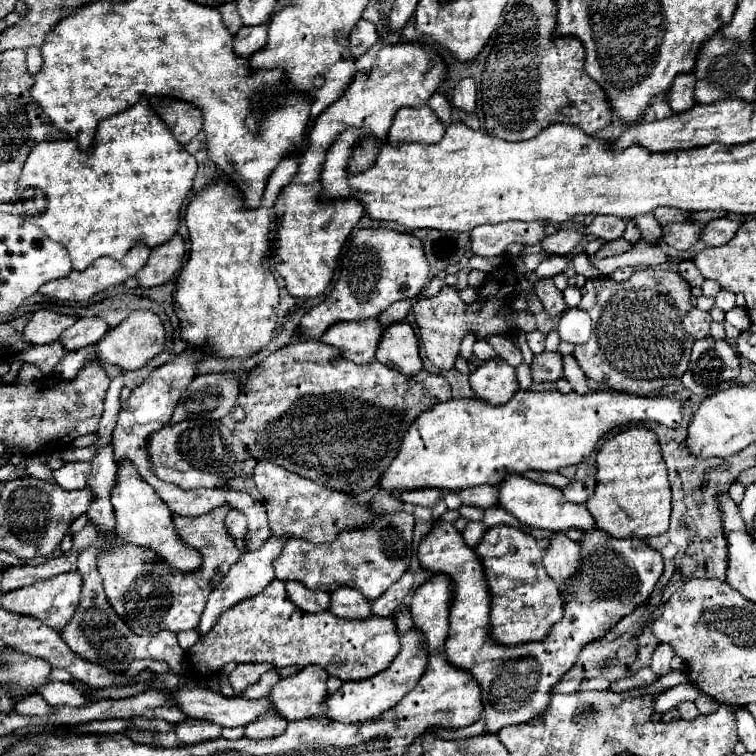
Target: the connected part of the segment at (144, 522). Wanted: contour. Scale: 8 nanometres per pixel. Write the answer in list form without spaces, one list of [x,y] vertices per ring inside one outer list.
[[[131,461],[119,463],[117,477],[111,487],[111,505],[115,509],[115,519],[117,519],[115,533],[123,541],[139,545],[139,547],[155,549],[163,561],[167,561],[169,565],[173,565],[175,569],[179,569],[183,573],[195,571],[199,567],[199,563],[201,563],[199,553],[195,549],[183,545],[183,541],[177,537],[169,507],[163,503],[163,499],[159,499],[155,489],[137,473],[137,467]]]

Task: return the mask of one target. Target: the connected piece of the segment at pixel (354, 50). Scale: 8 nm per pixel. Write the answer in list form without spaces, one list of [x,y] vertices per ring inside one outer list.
[[[359,19],[359,23],[353,27],[351,35],[349,35],[349,49],[351,49],[351,55],[357,59],[361,57],[363,53],[367,53],[375,43],[379,41],[379,33],[375,29],[373,23],[365,21],[365,19]]]

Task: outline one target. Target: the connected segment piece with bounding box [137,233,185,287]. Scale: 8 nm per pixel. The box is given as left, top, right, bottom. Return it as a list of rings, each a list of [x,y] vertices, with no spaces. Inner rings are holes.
[[[179,233],[173,235],[171,241],[161,243],[151,251],[147,265],[137,273],[137,281],[141,287],[157,287],[167,283],[181,267],[185,259],[185,243]]]

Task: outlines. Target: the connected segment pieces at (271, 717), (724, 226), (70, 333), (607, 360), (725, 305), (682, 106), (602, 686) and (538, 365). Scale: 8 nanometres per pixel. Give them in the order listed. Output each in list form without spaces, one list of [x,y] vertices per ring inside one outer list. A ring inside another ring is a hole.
[[[265,713],[257,721],[249,723],[245,727],[245,735],[251,739],[265,739],[265,737],[277,737],[285,731],[287,719],[277,713]]]
[[[713,219],[709,221],[703,231],[701,231],[701,241],[707,247],[717,247],[717,245],[725,245],[735,231],[741,227],[739,221],[729,221],[729,219]]]
[[[81,317],[73,327],[69,327],[59,337],[59,341],[67,349],[75,351],[75,349],[81,349],[81,347],[97,343],[107,333],[107,329],[109,329],[109,325],[101,317]]]
[[[661,267],[635,269],[633,275],[621,283],[611,277],[587,279],[581,295],[581,307],[593,315],[595,323],[599,321],[599,339],[593,337],[587,345],[575,347],[573,357],[589,379],[605,381],[609,387],[621,391],[651,395],[675,379],[681,379],[687,371],[693,343],[709,335],[711,315],[691,303],[689,283],[675,271]]]
[[[719,291],[719,295],[715,297],[715,305],[723,311],[729,311],[735,307],[735,295],[729,291]]]
[[[681,73],[675,77],[671,91],[667,93],[667,101],[675,113],[683,113],[695,105],[691,99],[695,87],[695,75],[693,73]]]
[[[597,678],[584,681],[581,684],[579,691],[585,690],[609,690],[610,689],[610,681],[607,681],[604,678]]]
[[[551,351],[537,353],[531,363],[531,375],[535,381],[557,381],[559,377],[563,377],[561,355]]]

